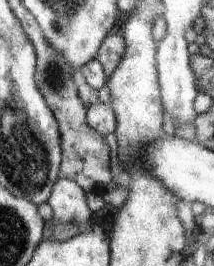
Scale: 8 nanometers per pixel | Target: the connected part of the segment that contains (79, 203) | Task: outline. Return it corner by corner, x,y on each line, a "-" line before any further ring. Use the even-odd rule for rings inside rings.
59,177
47,201
53,210
52,219
61,223
76,224
91,221
92,212
87,206
85,193
75,181

